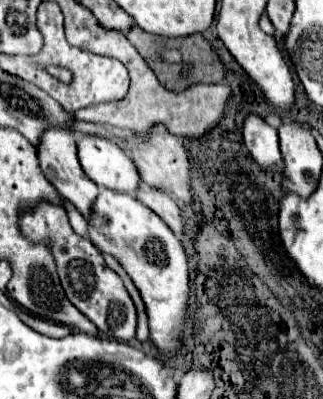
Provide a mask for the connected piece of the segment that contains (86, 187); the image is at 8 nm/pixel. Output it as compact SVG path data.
M78 121L75 126L71 126L69 130L63 130L63 128L51 128L43 134L41 138L41 144L37 148L37 156L39 156L39 162L41 162L41 170L45 174L45 178L49 178L53 182L53 186L57 188L57 192L69 200L81 214L83 218L89 218L91 216L91 208L99 196L99 186L93 184L83 168L79 166L79 160L77 160L77 142L81 136L85 134L97 135L104 138L113 137L113 133L105 126L97 126L93 123L84 121Z

